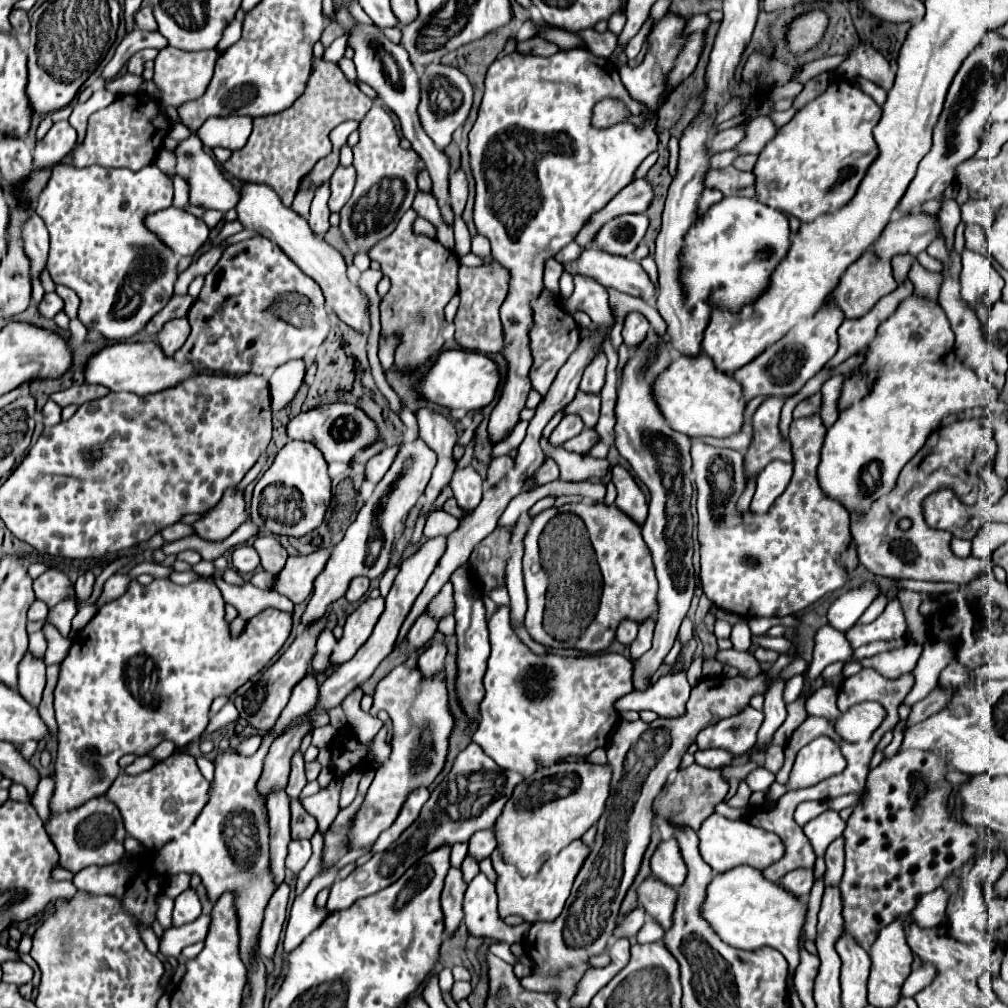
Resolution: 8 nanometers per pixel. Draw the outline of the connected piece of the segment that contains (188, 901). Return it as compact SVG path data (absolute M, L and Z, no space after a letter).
M187 888L185 892L181 892L175 898L175 906L173 906L173 924L181 926L187 924L191 920L195 920L201 914L201 902L195 894L195 890Z

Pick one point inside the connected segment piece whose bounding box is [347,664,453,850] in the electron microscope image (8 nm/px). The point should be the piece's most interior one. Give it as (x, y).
(422, 722)

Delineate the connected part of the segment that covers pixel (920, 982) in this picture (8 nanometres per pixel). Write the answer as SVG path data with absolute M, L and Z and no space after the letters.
M921 966L921 968L913 970L913 972L909 974L909 978L905 980L901 994L903 994L903 996L915 996L919 990L923 990L923 988L931 982L933 972L935 972L933 966Z

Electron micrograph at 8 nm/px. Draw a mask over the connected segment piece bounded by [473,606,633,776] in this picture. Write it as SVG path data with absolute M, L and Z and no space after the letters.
M497 608L489 620L491 656L485 674L485 698L481 702L481 722L473 734L483 752L495 760L503 770L515 770L521 776L531 776L539 768L565 762L569 756L585 760L595 748L605 748L609 732L619 716L615 702L633 690L633 662L615 652L587 654L587 656L559 656L553 652L537 656L511 630L509 610Z

